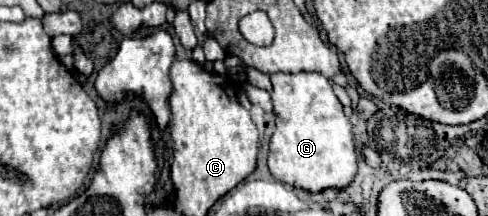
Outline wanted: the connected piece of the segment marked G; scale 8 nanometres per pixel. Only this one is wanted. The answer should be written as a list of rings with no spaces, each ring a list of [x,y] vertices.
[[[274,73],[270,75],[272,81],[272,101],[276,101],[276,131],[270,141],[268,153],[268,169],[274,179],[288,183],[292,187],[300,187],[306,191],[322,191],[328,187],[346,187],[356,173],[356,147],[352,125],[342,111],[340,101],[332,93],[330,81],[320,73]]]

